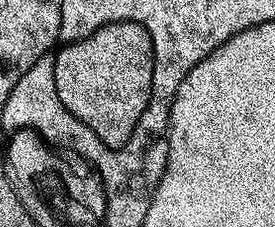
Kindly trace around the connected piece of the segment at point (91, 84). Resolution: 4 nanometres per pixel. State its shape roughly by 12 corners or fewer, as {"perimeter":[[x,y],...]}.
{"perimeter":[[111,21],[53,57],[57,99],[107,149],[153,87],[147,28]]}

